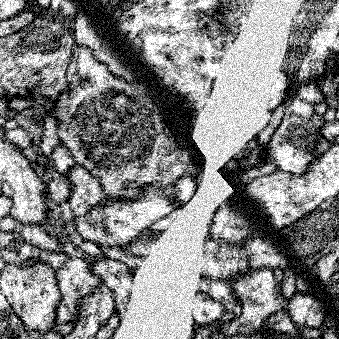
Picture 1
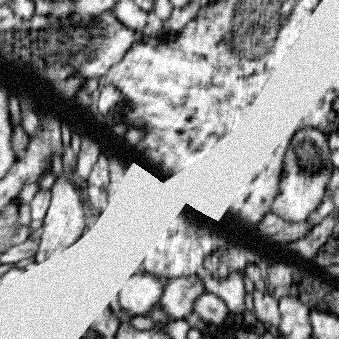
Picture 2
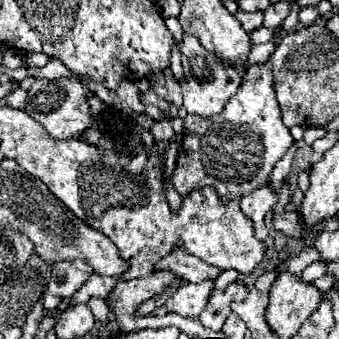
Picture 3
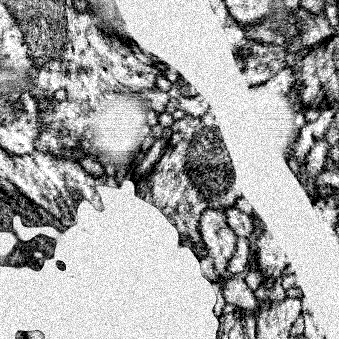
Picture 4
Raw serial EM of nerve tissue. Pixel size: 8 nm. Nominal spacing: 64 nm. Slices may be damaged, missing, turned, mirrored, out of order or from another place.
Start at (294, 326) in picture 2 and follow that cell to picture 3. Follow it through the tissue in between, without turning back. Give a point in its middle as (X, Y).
(73, 324)

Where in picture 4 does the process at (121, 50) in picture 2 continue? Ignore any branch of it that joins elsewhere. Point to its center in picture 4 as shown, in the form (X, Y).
(300, 30)

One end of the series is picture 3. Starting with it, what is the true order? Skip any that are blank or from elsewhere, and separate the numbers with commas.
3, 1, 4, 2

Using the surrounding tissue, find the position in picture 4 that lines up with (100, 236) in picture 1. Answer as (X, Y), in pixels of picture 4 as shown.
(217, 260)

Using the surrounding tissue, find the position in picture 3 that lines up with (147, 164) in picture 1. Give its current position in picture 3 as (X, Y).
(203, 181)

